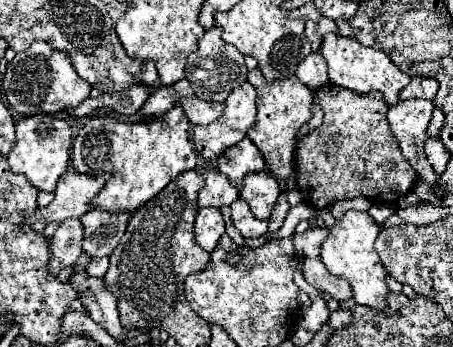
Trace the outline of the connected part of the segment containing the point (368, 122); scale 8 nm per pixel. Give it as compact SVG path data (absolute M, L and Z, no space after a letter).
M329 83L315 91L315 103L325 113L323 125L295 145L295 183L307 205L325 209L335 201L355 197L391 205L413 189L417 173L401 155L387 121L389 107L379 91L361 95Z

